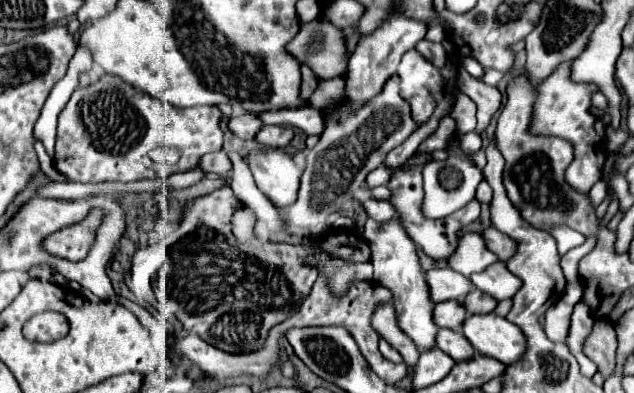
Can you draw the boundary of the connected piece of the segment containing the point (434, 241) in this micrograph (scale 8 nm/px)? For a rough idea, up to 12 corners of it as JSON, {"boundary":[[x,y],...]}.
{"boundary":[[421,170],[389,178],[407,236],[431,258],[449,258],[479,202],[429,220],[421,214]]}

